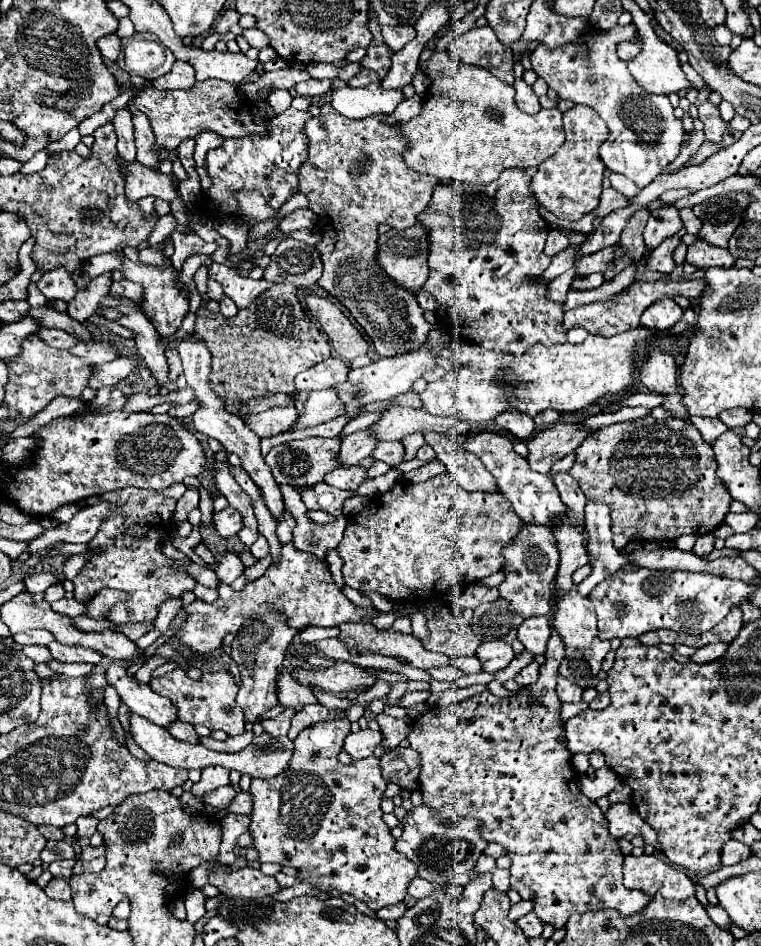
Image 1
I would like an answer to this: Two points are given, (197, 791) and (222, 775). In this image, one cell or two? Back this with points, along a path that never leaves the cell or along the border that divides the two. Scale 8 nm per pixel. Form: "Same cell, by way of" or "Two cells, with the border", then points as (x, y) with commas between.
Same cell, by way of (209, 779)

